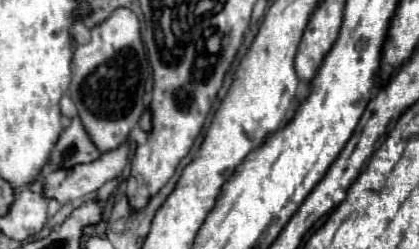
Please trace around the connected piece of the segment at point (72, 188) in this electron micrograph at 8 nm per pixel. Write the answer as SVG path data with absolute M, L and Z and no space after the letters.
M129 141L121 147L103 153L93 163L83 163L73 169L55 169L45 179L45 197L57 199L63 203L81 201L87 195L93 195L103 183L115 179L129 157Z

